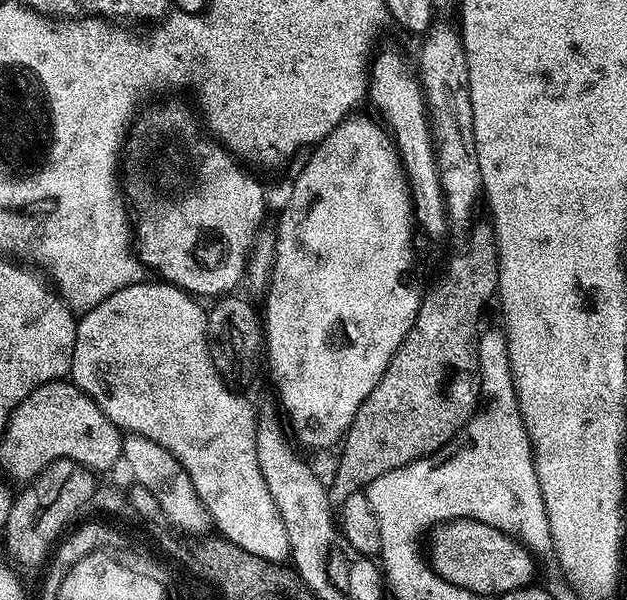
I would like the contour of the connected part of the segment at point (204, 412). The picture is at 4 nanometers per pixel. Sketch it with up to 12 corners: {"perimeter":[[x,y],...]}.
{"perimeter":[[144,279],[75,326],[70,380],[185,467],[214,528],[291,555],[256,406],[192,294]]}

